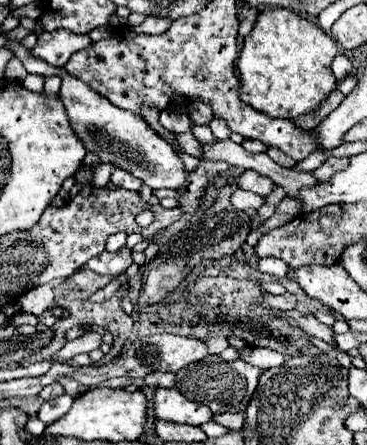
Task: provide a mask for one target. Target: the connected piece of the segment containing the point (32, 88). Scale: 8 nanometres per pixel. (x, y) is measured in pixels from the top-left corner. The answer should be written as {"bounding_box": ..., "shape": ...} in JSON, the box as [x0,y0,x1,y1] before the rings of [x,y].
{"bounding_box":[23,74,45,92],"shape":[[[29,74],[23,82],[23,86],[29,90],[29,92],[43,92],[43,84],[45,84],[45,78],[43,76],[35,76],[35,74]]]}

